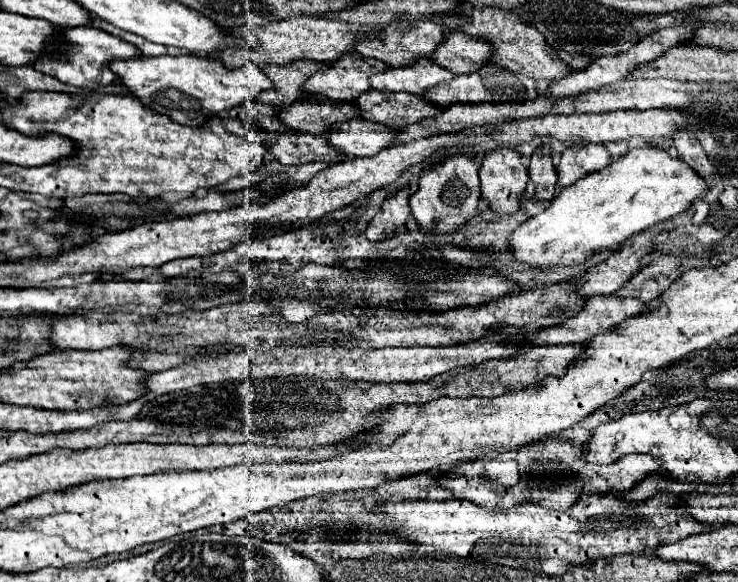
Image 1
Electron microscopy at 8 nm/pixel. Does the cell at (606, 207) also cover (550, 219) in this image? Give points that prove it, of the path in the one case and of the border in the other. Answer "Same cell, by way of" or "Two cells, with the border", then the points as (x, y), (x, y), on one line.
Same cell, by way of (579, 220)

